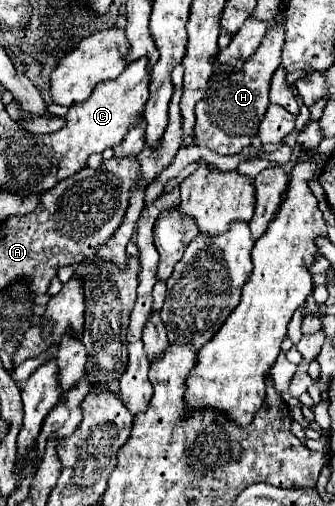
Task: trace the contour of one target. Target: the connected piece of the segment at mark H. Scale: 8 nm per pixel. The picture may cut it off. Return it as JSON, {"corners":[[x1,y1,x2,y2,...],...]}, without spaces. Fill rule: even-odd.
{"corners":[[279,21,277,25,271,25,259,49,251,59,247,59,247,63,243,63,241,71,237,71,227,81,211,83,207,95,195,107,197,145,207,145,209,149,221,155,235,155,251,143,251,137,257,133,263,113,269,107,269,81,281,63,283,39,285,39,285,23]]}

